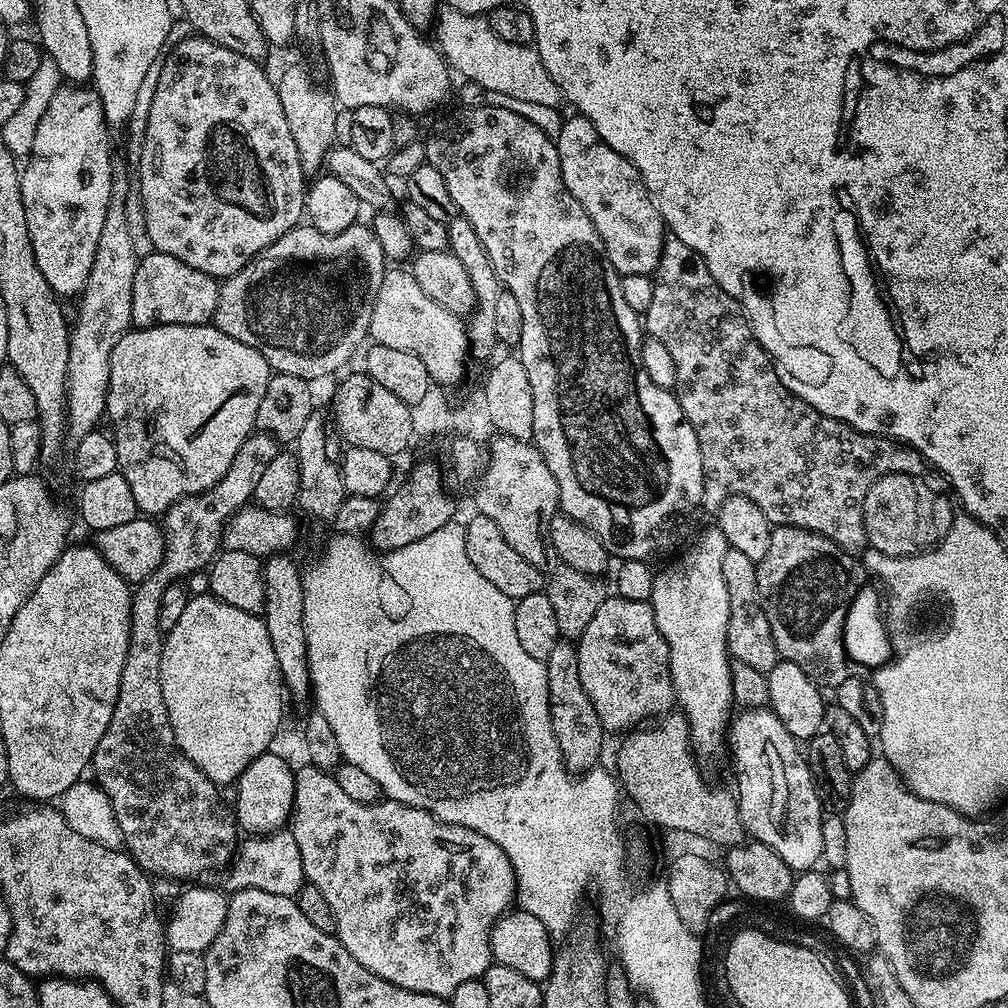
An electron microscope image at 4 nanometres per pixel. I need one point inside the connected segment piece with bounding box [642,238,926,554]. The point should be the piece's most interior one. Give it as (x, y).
(758, 440)

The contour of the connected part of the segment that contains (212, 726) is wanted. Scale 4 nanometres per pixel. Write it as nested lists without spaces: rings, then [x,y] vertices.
[[[211,594],[191,597],[186,611],[182,613],[182,618],[178,618],[177,624],[166,633],[164,638],[162,698],[166,702],[166,710],[168,711],[171,739],[176,739],[177,745],[175,744],[175,747],[182,755],[190,762],[194,762],[194,766],[198,766],[198,770],[202,770],[202,774],[206,774],[206,778],[210,778],[217,786],[225,786],[224,784],[228,783],[231,785],[239,780],[246,770],[246,766],[250,766],[250,762],[254,762],[254,758],[258,758],[263,752],[269,751],[273,747],[272,739],[275,738],[276,731],[280,728],[280,719],[284,716],[284,700],[286,701],[284,679],[280,676],[278,658],[274,658],[274,646],[270,646],[270,634],[266,634],[263,619],[254,614],[246,614],[246,610],[238,610],[238,606],[230,606]]]

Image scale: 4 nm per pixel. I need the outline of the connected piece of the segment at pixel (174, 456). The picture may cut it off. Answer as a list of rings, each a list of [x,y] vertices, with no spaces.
[[[211,323],[207,324],[156,324],[152,328],[133,327],[122,338],[118,338],[118,346],[114,346],[114,350],[110,354],[110,382],[108,383],[108,406],[106,409],[107,419],[112,419],[111,431],[114,433],[116,441],[116,449],[118,450],[118,470],[126,478],[126,482],[130,482],[130,490],[134,494],[134,502],[137,509],[145,517],[156,518],[167,512],[168,507],[172,504],[184,500],[188,496],[199,496],[202,492],[209,492],[215,484],[226,474],[226,470],[230,470],[230,462],[234,462],[234,454],[238,454],[238,450],[242,446],[242,442],[246,442],[248,437],[252,435],[256,428],[256,415],[258,414],[258,406],[262,406],[262,394],[266,394],[266,386],[270,382],[270,378],[274,375],[272,368],[266,362],[266,358],[254,346],[246,346],[246,342],[238,342],[238,338],[230,338],[230,334],[222,334],[222,330],[218,330]]]

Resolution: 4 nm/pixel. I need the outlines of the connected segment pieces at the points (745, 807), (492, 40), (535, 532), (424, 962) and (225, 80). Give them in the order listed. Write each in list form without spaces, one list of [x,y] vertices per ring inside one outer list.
[[[767,707],[737,711],[731,717],[726,740],[730,748],[732,744],[732,764],[736,767],[734,795],[745,833],[751,839],[770,846],[770,850],[774,850],[774,854],[778,854],[778,858],[782,858],[782,862],[786,862],[793,873],[815,869],[822,860],[822,838],[826,835],[822,830],[822,822],[825,817],[822,815],[812,771],[808,769],[808,761],[801,745]]]
[[[447,6],[437,11],[434,17],[435,28],[435,43],[448,61],[449,69],[457,77],[460,75],[473,80],[484,92],[498,91],[518,98],[519,101],[534,102],[536,105],[557,109],[561,107],[564,100],[562,90],[558,82],[554,82],[554,78],[546,74],[546,66],[542,66],[542,58],[536,53],[535,47],[506,42],[498,38],[494,30],[490,30],[483,15],[471,16]]]
[[[501,434],[493,437],[492,445],[486,448],[486,463],[478,476],[480,489],[476,492],[475,511],[490,518],[490,522],[502,530],[502,538],[506,538],[530,566],[547,569],[548,556],[550,560],[548,527],[560,507],[558,482],[554,482],[554,474],[550,474],[550,466],[546,466],[535,444]]]
[[[311,766],[297,767],[296,793],[294,794],[294,806],[290,817],[290,831],[294,834],[294,842],[298,842],[298,850],[302,853],[302,870],[307,883],[318,886],[322,890],[322,895],[326,897],[326,902],[330,902],[330,910],[334,910],[336,919],[337,940],[350,950],[350,954],[370,974],[390,982],[407,992],[421,992],[431,996],[443,996],[450,998],[462,982],[481,979],[484,971],[493,964],[492,947],[490,937],[492,937],[492,927],[497,920],[513,907],[516,900],[516,875],[512,869],[510,858],[494,842],[466,826],[457,824],[442,824],[435,820],[430,813],[421,808],[412,808],[409,804],[397,804],[395,800],[385,799],[379,804],[363,804],[354,802],[338,786],[335,775],[322,771],[320,768]]]
[[[199,34],[186,37],[171,51],[162,60],[162,76],[138,161],[146,230],[155,251],[170,254],[202,274],[227,278],[301,223],[306,174],[298,162],[294,134],[282,114],[276,84],[268,81],[257,61]]]

